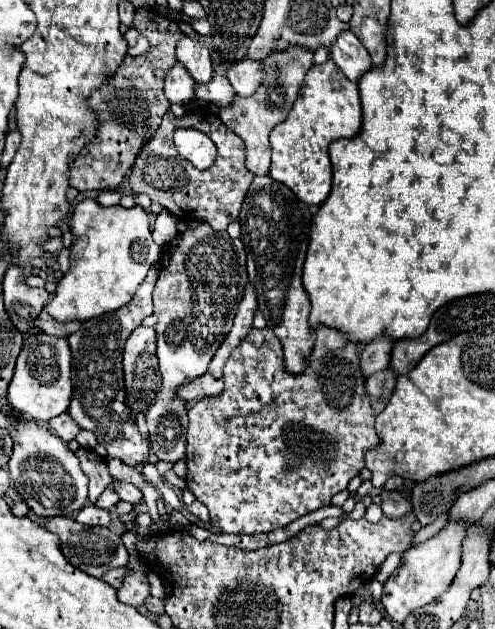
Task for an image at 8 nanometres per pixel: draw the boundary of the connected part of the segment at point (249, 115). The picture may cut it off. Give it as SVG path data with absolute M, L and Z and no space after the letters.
M288 47L284 53L274 53L268 59L264 59L264 73L266 79L262 87L252 95L252 97L240 97L236 95L234 101L226 107L218 107L218 117L222 123L232 129L246 145L246 167L254 175L268 175L270 171L270 133L272 129L282 123L290 109L292 103L298 97L298 91L302 87L306 71L312 67L312 51L304 47Z

